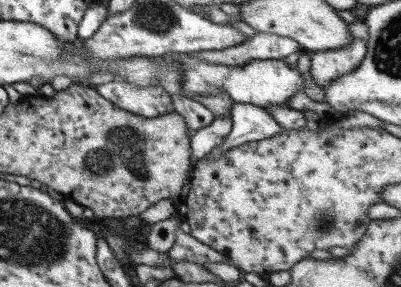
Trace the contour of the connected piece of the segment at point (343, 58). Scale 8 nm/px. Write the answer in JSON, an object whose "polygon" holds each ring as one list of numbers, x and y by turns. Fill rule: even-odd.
{"polygon":[[355,38,347,48,311,53,311,77,319,87,327,87,339,77,355,72,366,56,366,40]]}

